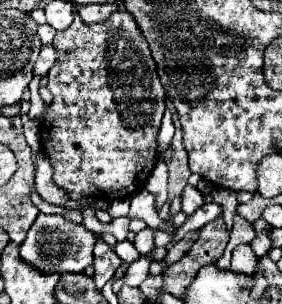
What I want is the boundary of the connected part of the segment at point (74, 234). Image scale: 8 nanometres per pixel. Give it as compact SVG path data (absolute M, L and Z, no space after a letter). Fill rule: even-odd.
M38 214L36 222L28 230L26 240L20 244L20 258L32 268L48 274L64 274L64 272L84 272L92 264L92 248L94 234L86 230L82 224L76 224L60 214Z

